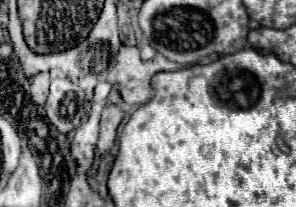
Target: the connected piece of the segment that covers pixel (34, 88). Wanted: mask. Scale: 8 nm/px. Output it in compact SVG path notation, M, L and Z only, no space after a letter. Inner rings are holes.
M37 73L31 77L31 97L35 103L43 103L49 93L49 73Z

